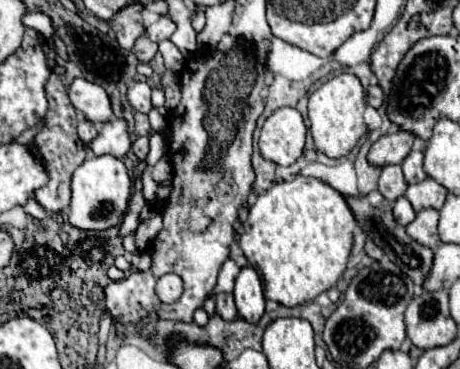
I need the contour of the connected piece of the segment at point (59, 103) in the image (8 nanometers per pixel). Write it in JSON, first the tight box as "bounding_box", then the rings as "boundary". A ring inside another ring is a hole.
{"bounding_box":[32,72,86,212],"boundary":[[[52,72],[46,84],[46,98],[48,98],[48,112],[46,112],[46,124],[42,128],[42,132],[32,140],[32,144],[36,146],[36,152],[40,154],[42,162],[46,164],[46,170],[50,174],[50,180],[44,188],[36,190],[34,198],[48,210],[48,212],[62,212],[64,208],[70,206],[70,180],[72,180],[72,172],[84,162],[86,158],[86,150],[84,144],[80,142],[78,134],[76,134],[76,126],[78,126],[78,114],[76,108],[70,104],[68,100],[68,92],[62,84],[62,80]]]}

